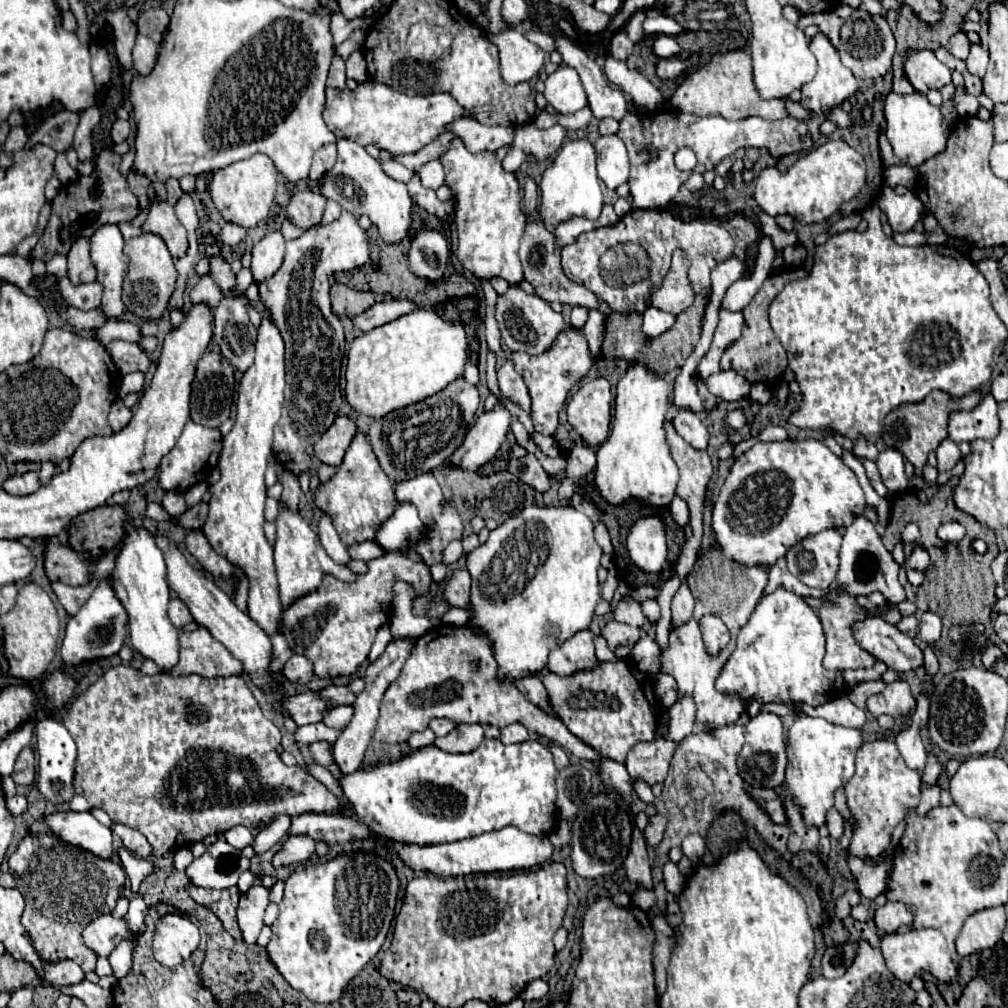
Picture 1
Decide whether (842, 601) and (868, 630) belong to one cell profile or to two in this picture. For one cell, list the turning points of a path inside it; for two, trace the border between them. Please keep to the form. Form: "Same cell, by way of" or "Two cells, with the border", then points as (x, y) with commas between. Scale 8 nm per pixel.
Two cells, with the border (871, 615), (855, 627), (855, 637), (858, 644), (864, 650), (870, 652), (872, 656), (875, 656), (877, 661)

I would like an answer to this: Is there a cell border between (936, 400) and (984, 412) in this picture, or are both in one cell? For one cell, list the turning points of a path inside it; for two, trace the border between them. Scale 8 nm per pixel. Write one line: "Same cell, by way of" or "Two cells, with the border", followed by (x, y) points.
Two cells, with the border (947, 439), (949, 413), (960, 410), (970, 411), (976, 408), (982, 401), (984, 392)

